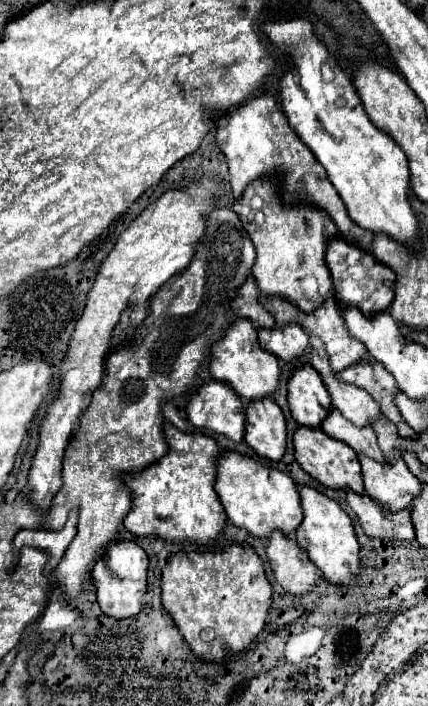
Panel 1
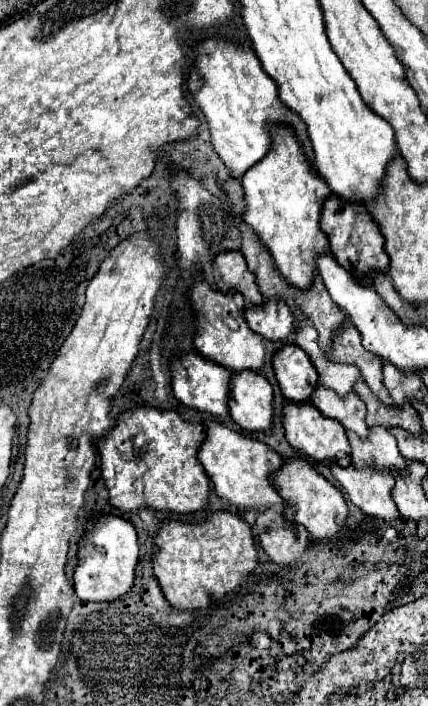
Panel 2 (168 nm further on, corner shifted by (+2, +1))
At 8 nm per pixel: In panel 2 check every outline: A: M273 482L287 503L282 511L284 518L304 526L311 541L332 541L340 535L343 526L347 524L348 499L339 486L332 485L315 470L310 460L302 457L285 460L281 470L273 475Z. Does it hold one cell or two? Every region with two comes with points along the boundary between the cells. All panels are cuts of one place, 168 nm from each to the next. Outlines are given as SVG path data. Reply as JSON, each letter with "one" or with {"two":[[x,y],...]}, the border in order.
{"A":"one"}

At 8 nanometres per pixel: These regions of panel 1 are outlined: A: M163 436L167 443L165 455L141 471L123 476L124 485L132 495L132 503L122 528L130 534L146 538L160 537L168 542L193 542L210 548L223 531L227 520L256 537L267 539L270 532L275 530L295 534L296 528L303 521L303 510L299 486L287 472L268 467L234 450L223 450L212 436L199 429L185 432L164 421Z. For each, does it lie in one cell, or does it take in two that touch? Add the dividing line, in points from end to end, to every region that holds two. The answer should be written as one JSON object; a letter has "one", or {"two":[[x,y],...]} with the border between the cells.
{"A":{"two":[[222,449],[216,460],[214,489],[227,519]]}}

